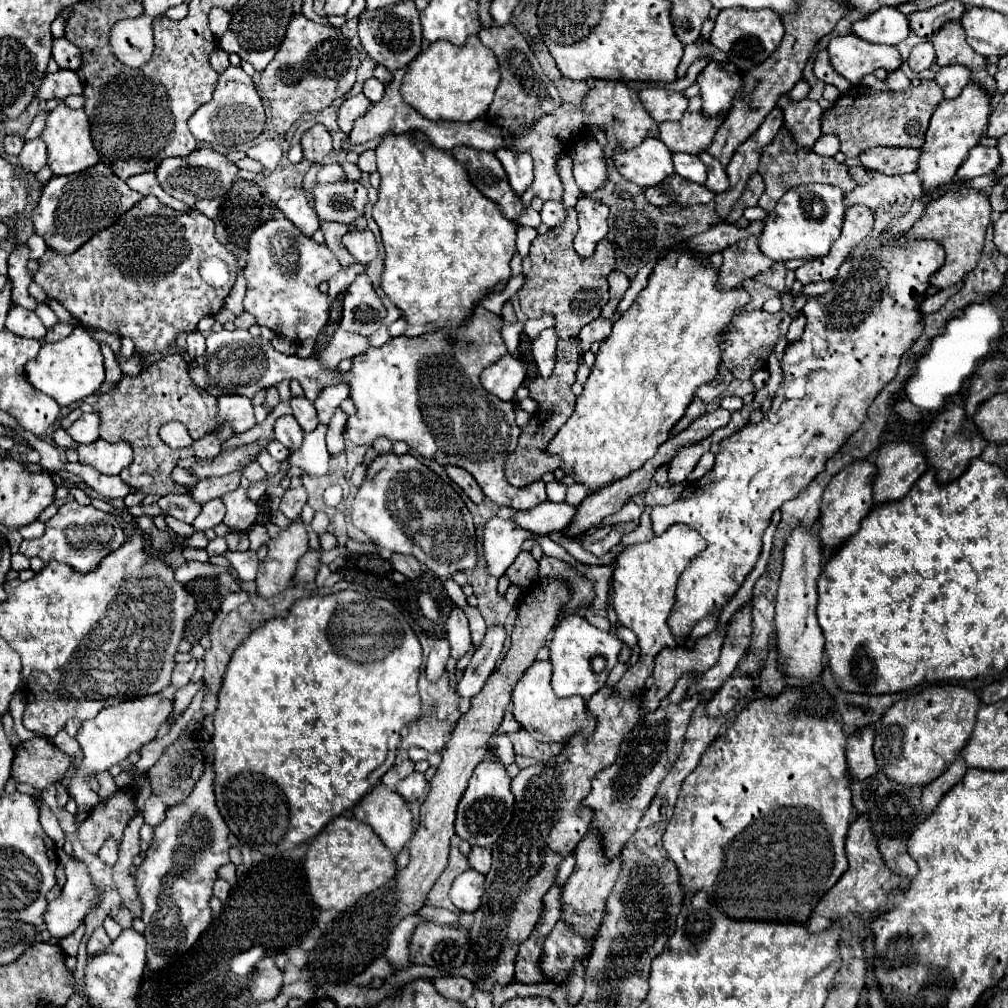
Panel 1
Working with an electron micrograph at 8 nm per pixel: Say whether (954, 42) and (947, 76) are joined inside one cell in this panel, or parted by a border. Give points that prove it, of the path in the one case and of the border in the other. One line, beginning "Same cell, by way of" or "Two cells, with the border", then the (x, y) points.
Two cells, with the border (941, 68), (955, 64), (967, 65), (972, 70), (971, 80)

